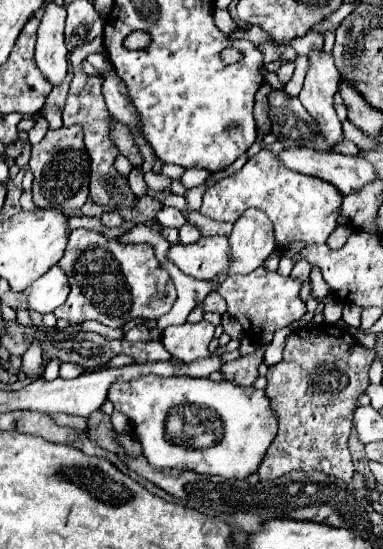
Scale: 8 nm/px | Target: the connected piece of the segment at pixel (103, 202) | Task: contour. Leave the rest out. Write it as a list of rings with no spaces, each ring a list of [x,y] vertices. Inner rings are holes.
[[[96,37],[92,42],[79,46],[70,52],[69,60],[73,66],[74,78],[72,78],[72,84],[70,84],[70,90],[68,90],[68,98],[66,98],[66,106],[64,106],[64,114],[62,114],[62,120],[64,120],[64,126],[70,128],[72,124],[78,124],[82,126],[84,130],[84,144],[86,144],[86,150],[90,154],[90,198],[100,204],[100,206],[110,206],[110,208],[136,208],[138,204],[138,198],[134,196],[134,192],[130,190],[128,186],[128,178],[116,178],[112,170],[114,168],[114,160],[120,156],[118,148],[112,144],[112,118],[110,118],[110,112],[104,104],[104,96],[102,96],[102,76],[88,76],[82,72],[82,61],[86,59],[89,54],[102,53],[104,51],[103,37]],[[106,174],[112,174],[112,178],[116,180],[116,186],[120,188],[120,194],[98,194],[100,190],[104,192],[104,176]]]

